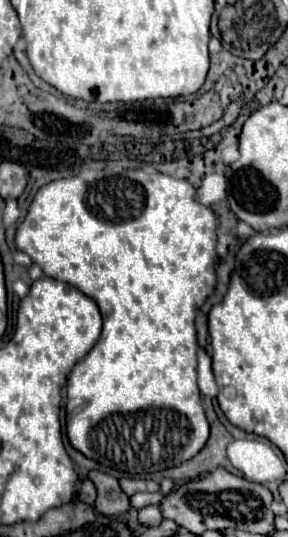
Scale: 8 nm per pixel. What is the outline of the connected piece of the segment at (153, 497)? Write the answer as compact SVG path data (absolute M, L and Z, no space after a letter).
M135 493L131 497L131 505L135 509L143 509L147 505L157 505L163 501L163 493Z

